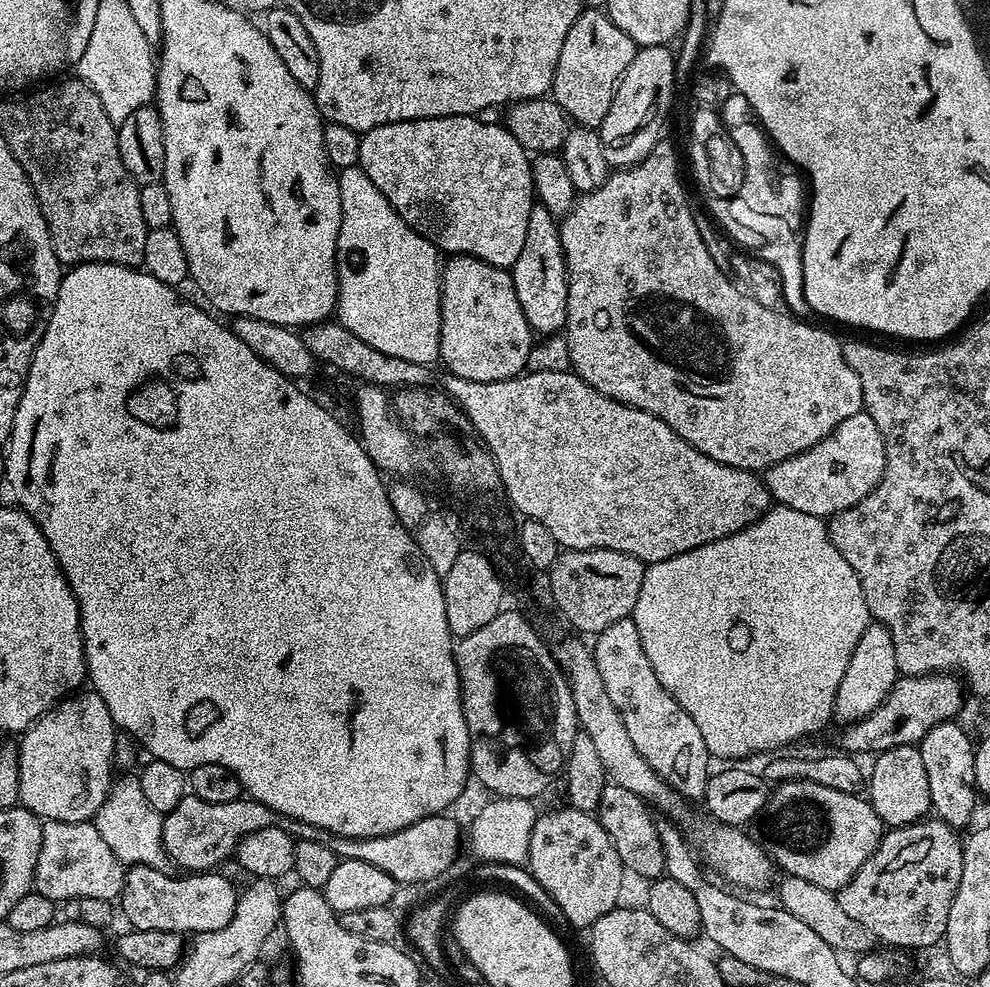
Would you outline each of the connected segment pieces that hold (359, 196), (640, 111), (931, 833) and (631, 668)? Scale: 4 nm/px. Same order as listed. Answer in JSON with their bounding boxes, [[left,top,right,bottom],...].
[[335,166,442,366],[599,44,676,169],[836,818,964,950],[591,620,710,801]]

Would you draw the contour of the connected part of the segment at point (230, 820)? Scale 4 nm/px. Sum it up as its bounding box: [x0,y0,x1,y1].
[162,794,274,873]

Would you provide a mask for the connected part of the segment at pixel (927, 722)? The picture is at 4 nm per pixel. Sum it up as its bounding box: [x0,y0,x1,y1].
[840,674,964,754]

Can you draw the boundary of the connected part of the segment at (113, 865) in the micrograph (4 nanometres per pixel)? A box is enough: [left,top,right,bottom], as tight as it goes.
[35,821,125,902]

